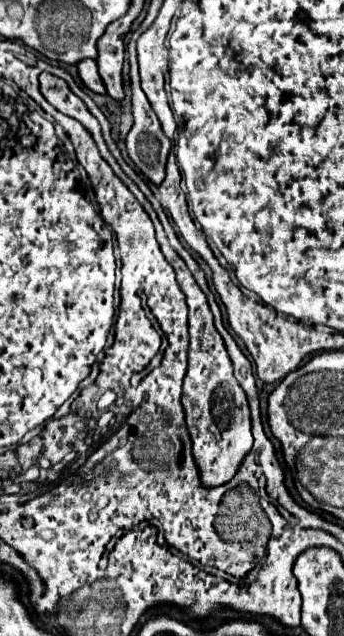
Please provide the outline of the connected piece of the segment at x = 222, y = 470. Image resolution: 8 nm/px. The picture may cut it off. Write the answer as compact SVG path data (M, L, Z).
M125 175L123 183L137 197L141 207L151 217L155 231L157 231L157 241L161 245L161 251L163 251L165 259L171 263L171 267L175 269L179 287L187 297L187 305L189 305L189 365L187 365L187 375L183 381L181 403L183 403L183 411L185 411L187 429L189 429L189 435L193 441L193 459L199 469L201 485L203 487L219 487L235 477L235 473L239 471L239 465L243 463L243 457L247 457L247 453L251 451L251 445L253 445L247 397L245 397L245 391L241 389L241 385L237 383L237 379L233 377L233 365L227 355L225 343L213 325L213 315L209 311L205 293L195 283L185 261L177 255L177 251L171 249L167 235L165 235L151 203L145 199L145 195L139 191L139 187L127 175Z

